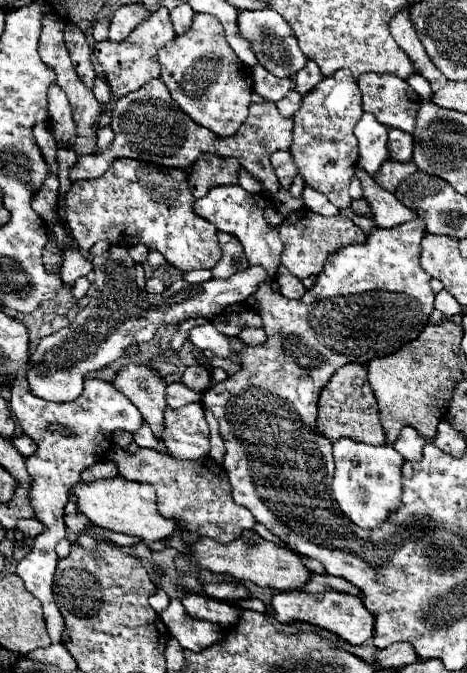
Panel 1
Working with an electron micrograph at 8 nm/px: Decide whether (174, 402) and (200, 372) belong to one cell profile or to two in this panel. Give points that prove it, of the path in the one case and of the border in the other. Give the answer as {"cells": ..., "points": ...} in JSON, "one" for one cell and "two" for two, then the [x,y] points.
{"cells":"two","points":[[181,381],[188,388],[191,388],[192,390],[195,390],[199,393],[203,393]]}

